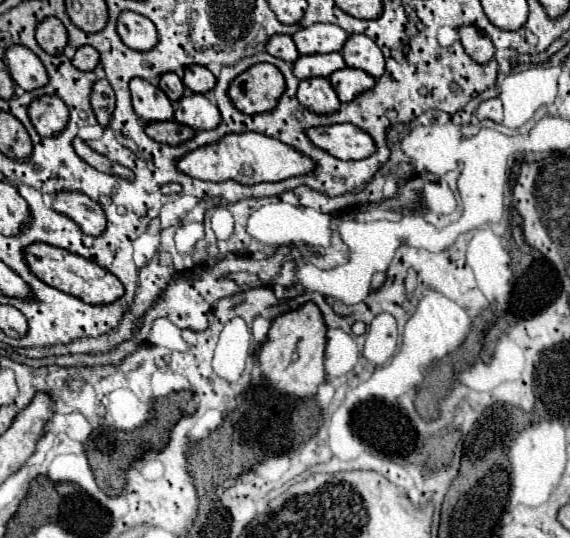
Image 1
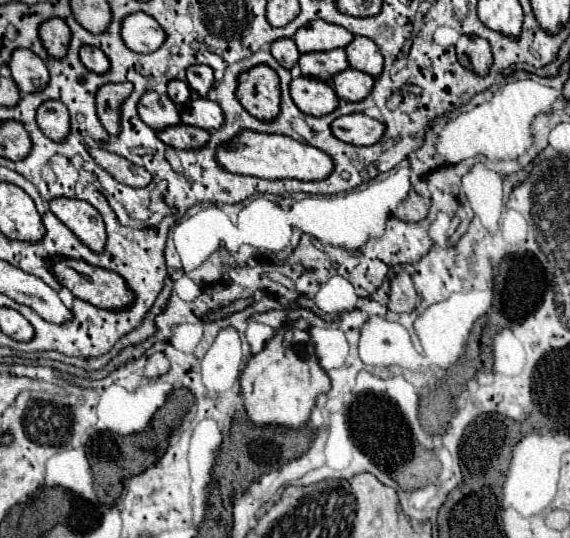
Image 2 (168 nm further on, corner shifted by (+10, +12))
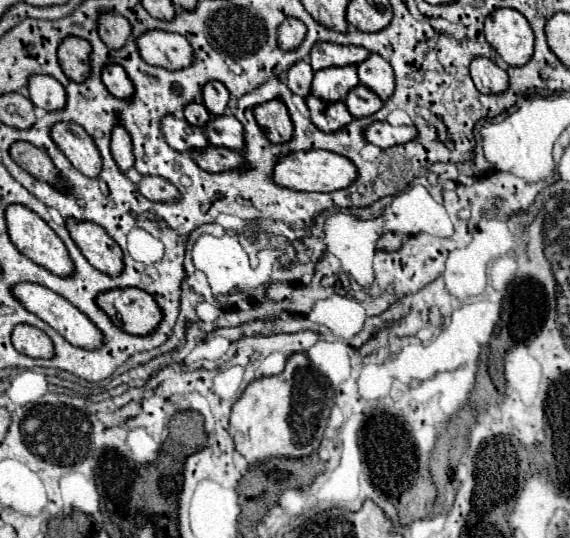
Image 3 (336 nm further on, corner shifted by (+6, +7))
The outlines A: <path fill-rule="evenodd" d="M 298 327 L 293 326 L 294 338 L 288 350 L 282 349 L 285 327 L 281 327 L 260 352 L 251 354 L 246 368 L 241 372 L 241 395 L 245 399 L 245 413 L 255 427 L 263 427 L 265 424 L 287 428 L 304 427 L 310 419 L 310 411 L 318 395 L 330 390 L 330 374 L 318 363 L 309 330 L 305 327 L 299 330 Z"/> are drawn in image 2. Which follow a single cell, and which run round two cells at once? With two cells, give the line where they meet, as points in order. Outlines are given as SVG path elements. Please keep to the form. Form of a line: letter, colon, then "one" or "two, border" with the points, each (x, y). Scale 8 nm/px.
A: one

